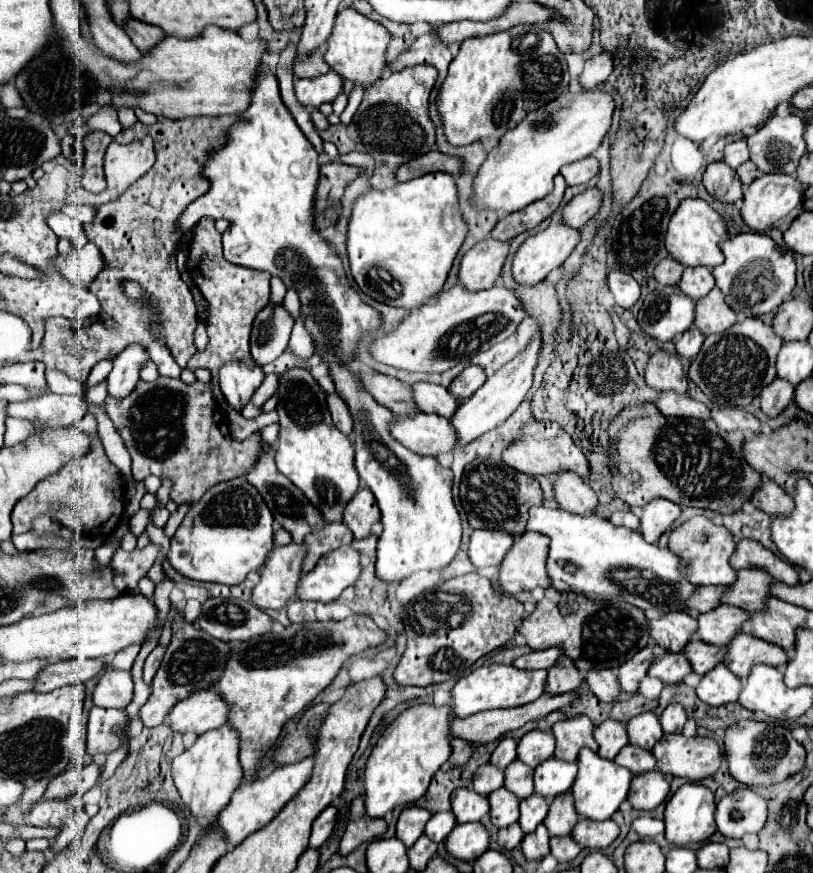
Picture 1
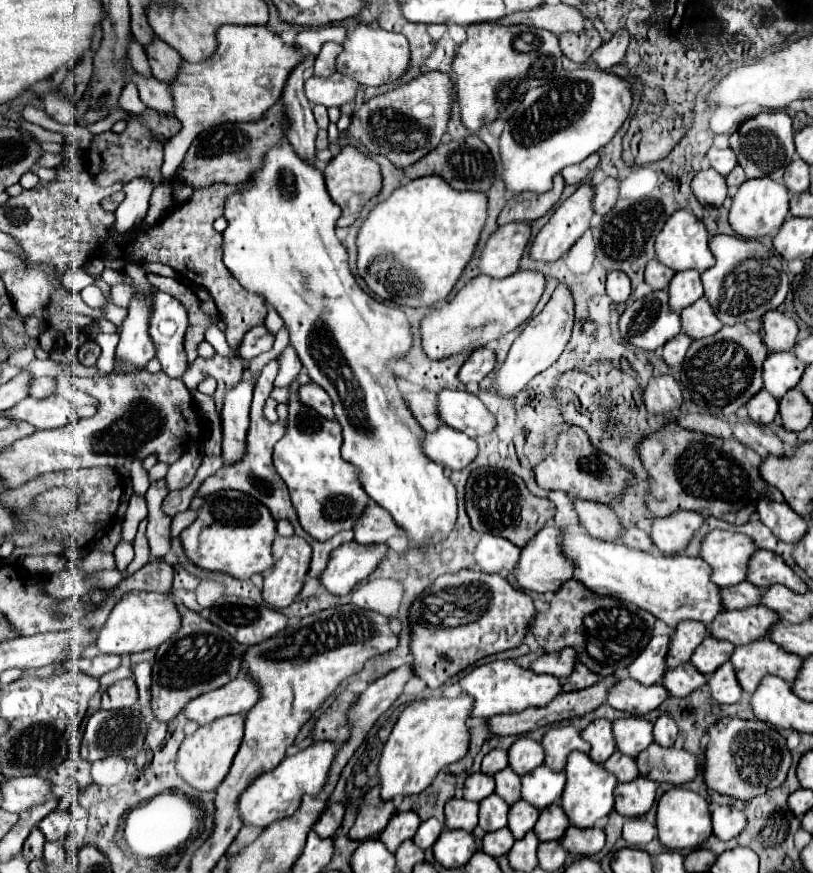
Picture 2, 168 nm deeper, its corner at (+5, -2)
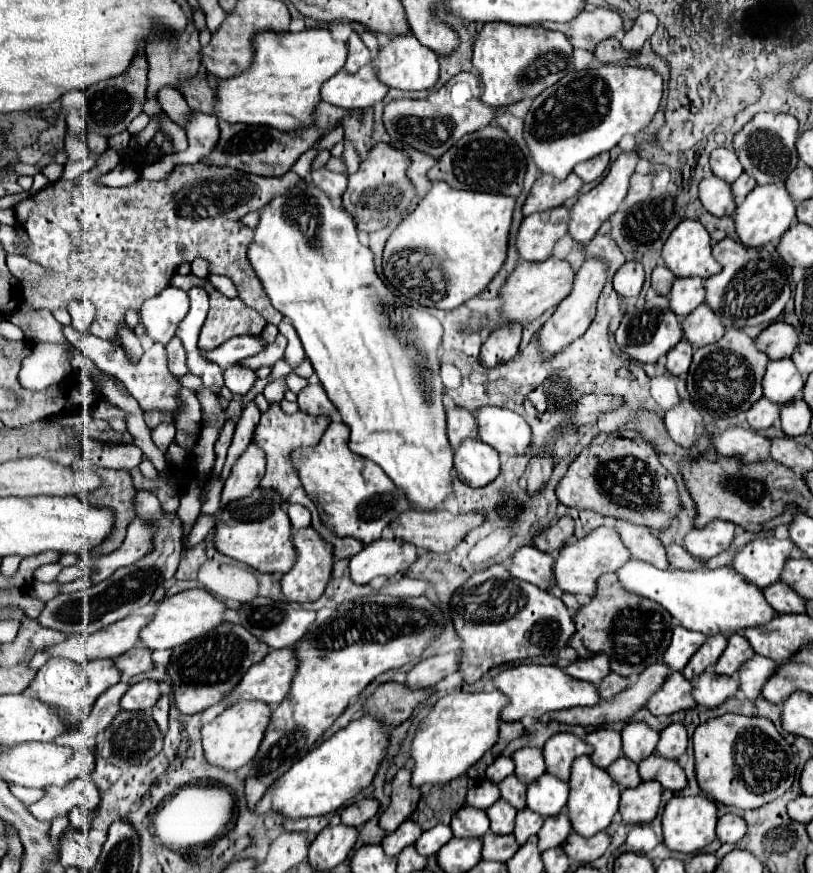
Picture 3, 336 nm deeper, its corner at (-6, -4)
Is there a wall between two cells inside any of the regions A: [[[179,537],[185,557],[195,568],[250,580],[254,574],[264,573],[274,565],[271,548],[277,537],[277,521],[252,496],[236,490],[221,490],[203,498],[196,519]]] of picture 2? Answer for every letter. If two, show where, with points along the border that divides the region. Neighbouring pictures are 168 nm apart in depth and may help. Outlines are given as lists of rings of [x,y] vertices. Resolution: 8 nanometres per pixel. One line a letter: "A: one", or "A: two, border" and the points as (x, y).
A: one

